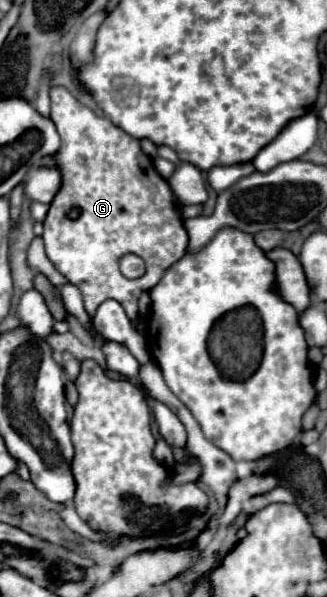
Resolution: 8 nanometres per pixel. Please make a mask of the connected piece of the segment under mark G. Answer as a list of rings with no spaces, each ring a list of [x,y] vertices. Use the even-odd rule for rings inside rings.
[[[52,87],[50,101],[52,101],[50,119],[54,121],[56,131],[62,139],[62,147],[54,155],[56,165],[62,173],[62,187],[56,193],[48,217],[44,221],[42,239],[46,245],[46,253],[50,261],[56,265],[56,269],[80,289],[84,299],[84,309],[90,315],[90,319],[94,319],[98,305],[102,305],[106,299],[118,301],[124,307],[128,319],[136,319],[140,293],[152,289],[156,281],[162,279],[164,271],[186,253],[188,235],[182,225],[182,217],[178,215],[178,205],[172,197],[166,179],[158,175],[152,159],[142,153],[140,141],[136,137],[122,131],[110,119],[98,117],[64,87]],[[74,209],[80,209],[76,219],[70,217],[70,211]],[[128,253],[134,253],[146,261],[146,273],[138,279],[128,279],[120,271],[120,259]]]

